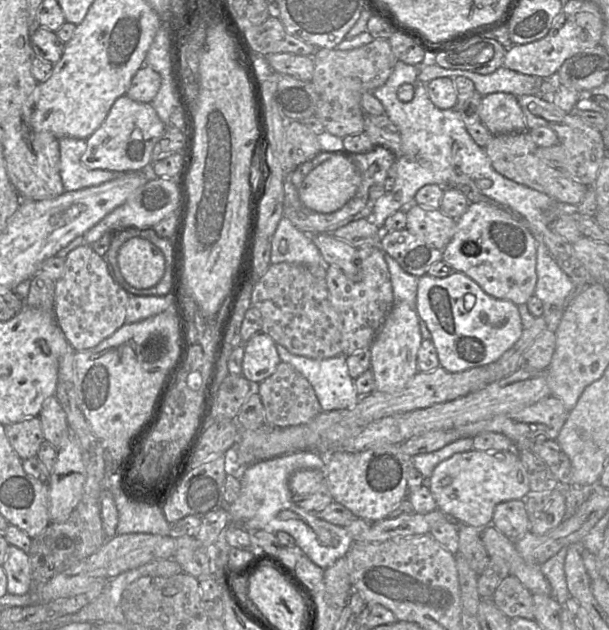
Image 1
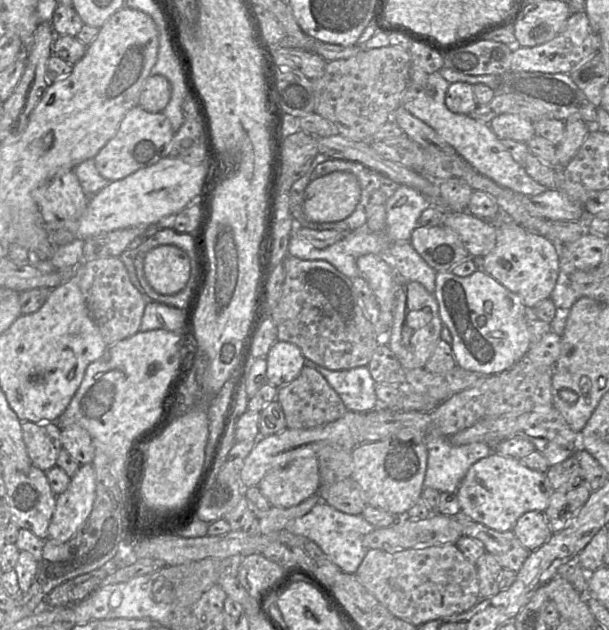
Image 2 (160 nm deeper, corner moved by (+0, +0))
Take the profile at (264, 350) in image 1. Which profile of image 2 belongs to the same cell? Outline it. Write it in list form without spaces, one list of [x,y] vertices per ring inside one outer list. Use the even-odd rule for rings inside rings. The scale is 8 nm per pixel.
[[[279,340],[264,358],[267,363],[267,384],[276,388],[285,386],[297,378],[307,362],[296,345]]]

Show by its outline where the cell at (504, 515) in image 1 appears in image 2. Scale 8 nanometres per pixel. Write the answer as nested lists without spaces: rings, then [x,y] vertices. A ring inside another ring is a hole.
[[[537,511],[524,513],[517,520],[512,532],[530,551],[541,547],[553,534],[543,513]]]

